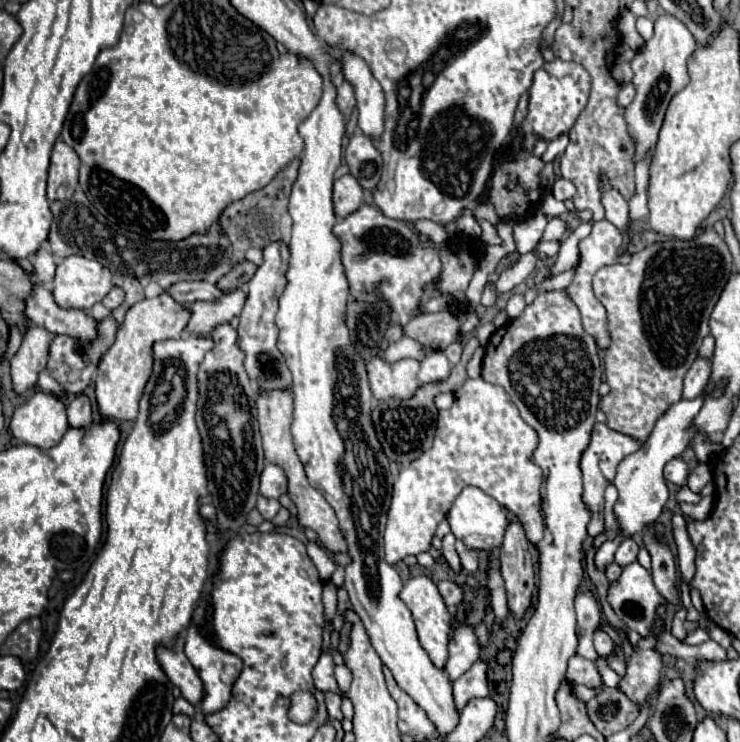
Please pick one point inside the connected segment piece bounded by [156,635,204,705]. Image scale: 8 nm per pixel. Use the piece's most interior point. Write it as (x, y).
(175, 664)

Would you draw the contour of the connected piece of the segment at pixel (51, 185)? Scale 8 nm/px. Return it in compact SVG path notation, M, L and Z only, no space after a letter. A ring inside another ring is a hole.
M60 137L54 143L50 169L48 169L48 199L70 199L78 187L78 167L80 159L72 147L68 147Z

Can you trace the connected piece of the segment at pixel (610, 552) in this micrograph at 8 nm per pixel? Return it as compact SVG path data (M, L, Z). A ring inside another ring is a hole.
M706 393L698 395L696 399L680 399L678 403L668 407L668 411L656 421L650 437L640 447L640 451L628 455L618 465L618 473L616 473L616 479L614 479L614 485L618 489L618 501L614 505L614 515L618 519L620 527L622 527L622 535L616 537L614 541L606 541L596 551L594 561L596 561L598 569L604 569L610 561L614 561L614 551L620 545L622 539L638 533L642 527L656 521L656 517L660 515L660 511L662 511L662 507L668 499L668 487L666 487L666 479L662 475L662 469L670 459L680 457L684 453L684 449L692 443L692 439L698 435L698 429L694 427L694 417L702 409L704 399L706 399Z

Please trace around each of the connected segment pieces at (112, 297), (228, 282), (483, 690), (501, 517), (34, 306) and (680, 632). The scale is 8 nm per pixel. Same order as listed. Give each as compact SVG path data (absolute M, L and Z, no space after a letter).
M114 287L114 289L112 289L112 291L102 299L104 307L108 307L110 311L112 311L112 309L116 309L122 301L124 301L124 291L122 291L120 287Z
M240 261L236 267L232 267L232 271L228 275L224 275L220 281L218 281L218 287L224 289L224 291L230 291L230 289L236 289L236 287L242 287L256 271L256 265L250 263L250 261Z
M478 659L462 677L458 677L452 683L454 701L458 709L462 709L472 697L486 697L490 693L486 675L488 675L488 665L482 659Z
M466 487L452 503L450 513L448 513L448 523L452 527L454 537L460 539L466 547L474 551L492 551L500 547L510 521L506 517L506 509L500 503L496 503L496 499L492 499L478 487Z
M34 277L34 293L26 301L26 315L34 325L42 325L54 335L72 335L84 343L98 339L98 323L86 311L60 307L52 293Z
M680 607L672 619L672 635L676 639L684 639L686 637L686 629L684 629L684 619L688 615L688 609L686 607Z

